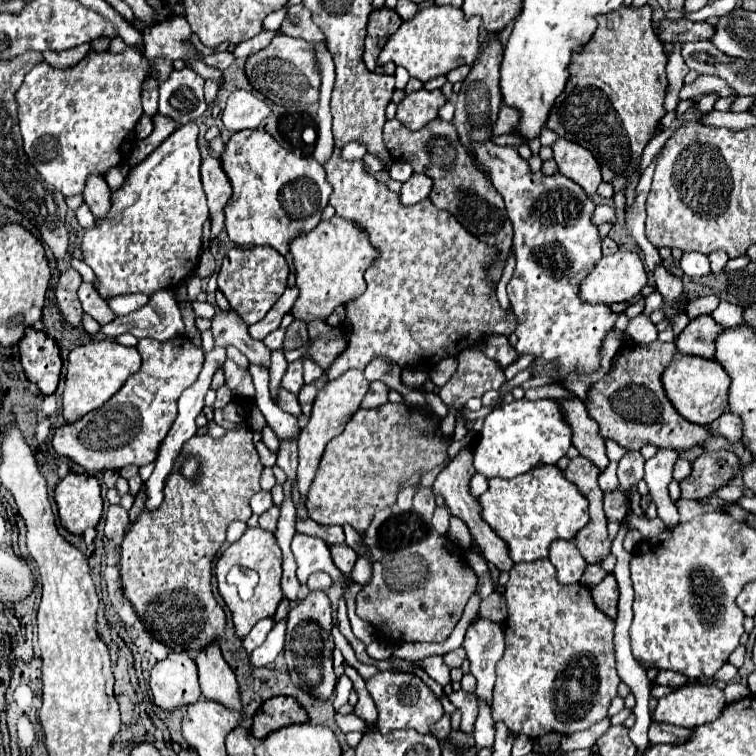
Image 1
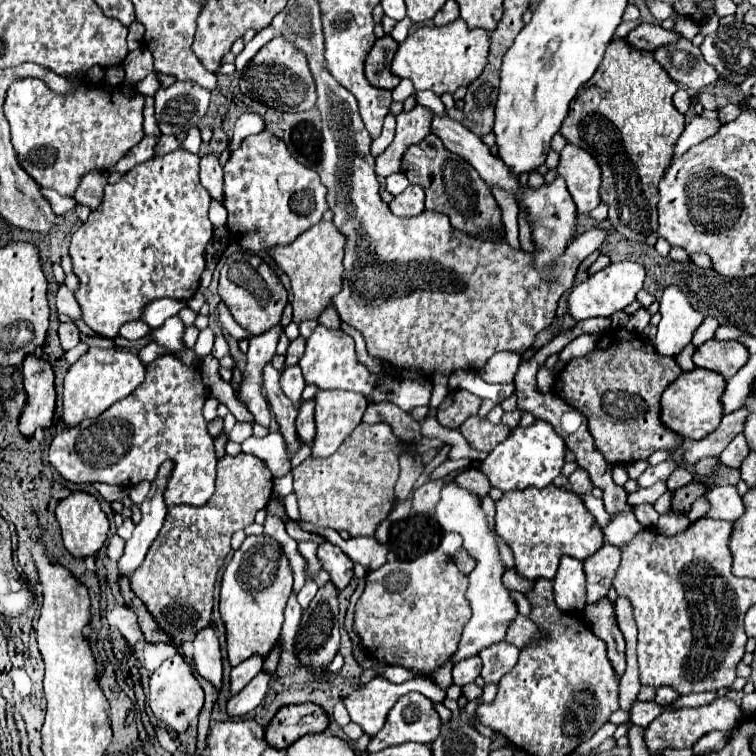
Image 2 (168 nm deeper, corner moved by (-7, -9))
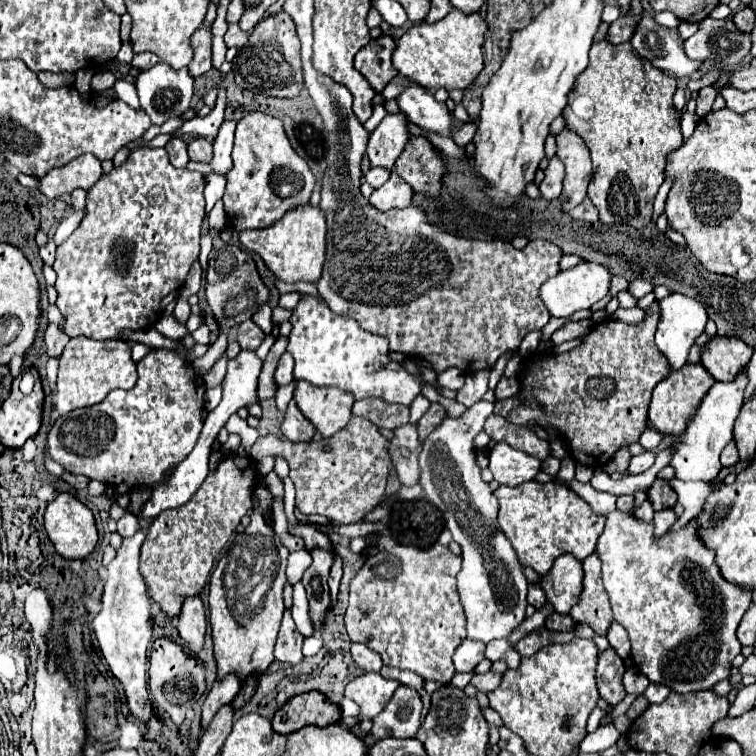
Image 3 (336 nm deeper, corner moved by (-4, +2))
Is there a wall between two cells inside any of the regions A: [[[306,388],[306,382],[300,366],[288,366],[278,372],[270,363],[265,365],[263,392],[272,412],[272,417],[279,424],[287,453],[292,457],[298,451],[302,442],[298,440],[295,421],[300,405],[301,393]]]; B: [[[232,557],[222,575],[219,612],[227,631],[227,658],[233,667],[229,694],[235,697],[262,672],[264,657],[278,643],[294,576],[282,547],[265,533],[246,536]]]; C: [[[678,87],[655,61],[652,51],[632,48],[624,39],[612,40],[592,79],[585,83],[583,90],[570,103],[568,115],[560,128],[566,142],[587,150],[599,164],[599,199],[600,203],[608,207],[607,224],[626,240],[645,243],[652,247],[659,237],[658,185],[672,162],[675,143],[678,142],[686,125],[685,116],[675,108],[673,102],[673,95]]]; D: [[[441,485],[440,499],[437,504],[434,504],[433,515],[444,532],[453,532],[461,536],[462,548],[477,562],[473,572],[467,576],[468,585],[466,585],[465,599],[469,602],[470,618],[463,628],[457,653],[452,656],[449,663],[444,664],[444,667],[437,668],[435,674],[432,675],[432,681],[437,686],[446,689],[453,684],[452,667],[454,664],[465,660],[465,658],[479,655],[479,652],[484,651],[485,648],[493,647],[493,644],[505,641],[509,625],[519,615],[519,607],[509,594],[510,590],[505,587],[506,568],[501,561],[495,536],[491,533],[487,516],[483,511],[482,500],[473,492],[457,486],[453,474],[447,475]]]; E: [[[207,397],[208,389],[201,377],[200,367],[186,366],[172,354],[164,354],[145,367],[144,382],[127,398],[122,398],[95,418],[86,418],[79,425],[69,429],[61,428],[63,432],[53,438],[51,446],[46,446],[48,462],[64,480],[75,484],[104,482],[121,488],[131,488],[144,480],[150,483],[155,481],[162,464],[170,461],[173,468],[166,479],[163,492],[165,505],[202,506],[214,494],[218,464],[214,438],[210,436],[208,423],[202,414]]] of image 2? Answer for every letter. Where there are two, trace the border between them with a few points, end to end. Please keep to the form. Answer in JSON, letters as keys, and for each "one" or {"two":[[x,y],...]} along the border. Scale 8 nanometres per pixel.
{"A":{"two":[[280,373],[278,381],[280,389],[296,406]]},"B":{"two":[[263,658],[261,656],[252,656],[233,667]]},"C":"one","D":"one","E":"one"}

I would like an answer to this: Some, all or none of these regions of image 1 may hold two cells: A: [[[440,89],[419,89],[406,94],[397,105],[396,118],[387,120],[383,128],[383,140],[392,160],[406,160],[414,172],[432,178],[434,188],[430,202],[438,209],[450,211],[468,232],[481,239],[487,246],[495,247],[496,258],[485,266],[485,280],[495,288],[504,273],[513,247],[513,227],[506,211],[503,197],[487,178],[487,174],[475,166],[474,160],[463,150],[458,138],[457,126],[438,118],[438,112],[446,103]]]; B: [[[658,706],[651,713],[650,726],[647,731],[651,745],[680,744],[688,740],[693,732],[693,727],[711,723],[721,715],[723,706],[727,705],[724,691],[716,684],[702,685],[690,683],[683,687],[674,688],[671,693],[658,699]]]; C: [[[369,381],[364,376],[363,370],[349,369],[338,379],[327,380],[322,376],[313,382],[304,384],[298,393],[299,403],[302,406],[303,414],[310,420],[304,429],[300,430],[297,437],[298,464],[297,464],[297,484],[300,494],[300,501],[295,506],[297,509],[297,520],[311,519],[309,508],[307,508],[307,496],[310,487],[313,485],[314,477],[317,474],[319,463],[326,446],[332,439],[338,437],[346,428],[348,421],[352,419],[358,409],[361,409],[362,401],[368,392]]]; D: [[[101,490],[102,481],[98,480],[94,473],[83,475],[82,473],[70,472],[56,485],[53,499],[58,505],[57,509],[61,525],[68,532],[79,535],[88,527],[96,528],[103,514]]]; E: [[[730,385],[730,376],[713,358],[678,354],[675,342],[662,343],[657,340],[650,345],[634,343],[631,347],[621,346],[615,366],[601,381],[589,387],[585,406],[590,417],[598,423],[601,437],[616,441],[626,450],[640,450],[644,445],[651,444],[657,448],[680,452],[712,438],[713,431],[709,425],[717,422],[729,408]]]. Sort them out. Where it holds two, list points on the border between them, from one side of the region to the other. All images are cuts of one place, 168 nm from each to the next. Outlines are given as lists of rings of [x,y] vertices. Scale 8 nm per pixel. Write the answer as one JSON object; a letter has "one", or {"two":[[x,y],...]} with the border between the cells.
{"A":{"two":[[395,118],[411,129],[420,128],[433,118],[437,118]]},"B":{"two":[[653,720],[686,726],[692,730]]},"C":{"two":[[327,380],[317,393],[309,416]]},"D":"one","E":{"two":[[678,354],[665,367],[660,378],[665,395],[685,418],[708,426]]}}

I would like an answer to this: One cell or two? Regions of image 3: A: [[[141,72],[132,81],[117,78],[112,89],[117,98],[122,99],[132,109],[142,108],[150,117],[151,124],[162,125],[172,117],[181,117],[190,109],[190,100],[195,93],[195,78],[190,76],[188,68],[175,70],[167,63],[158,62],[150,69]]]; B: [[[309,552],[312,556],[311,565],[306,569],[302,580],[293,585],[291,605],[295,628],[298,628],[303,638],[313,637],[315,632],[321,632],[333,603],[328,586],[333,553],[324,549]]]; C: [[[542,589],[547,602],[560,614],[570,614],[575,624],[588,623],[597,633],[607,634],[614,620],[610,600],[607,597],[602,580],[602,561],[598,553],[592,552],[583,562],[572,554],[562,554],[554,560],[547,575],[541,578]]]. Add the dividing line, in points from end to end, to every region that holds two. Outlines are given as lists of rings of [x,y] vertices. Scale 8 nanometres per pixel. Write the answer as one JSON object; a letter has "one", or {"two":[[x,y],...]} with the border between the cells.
{"A":{"two":[[134,80],[137,94],[141,107]]},"B":{"two":[[302,580],[308,601],[308,616],[315,631]]},"C":{"two":[[583,562],[582,590],[576,602],[569,609],[569,613]]}}

